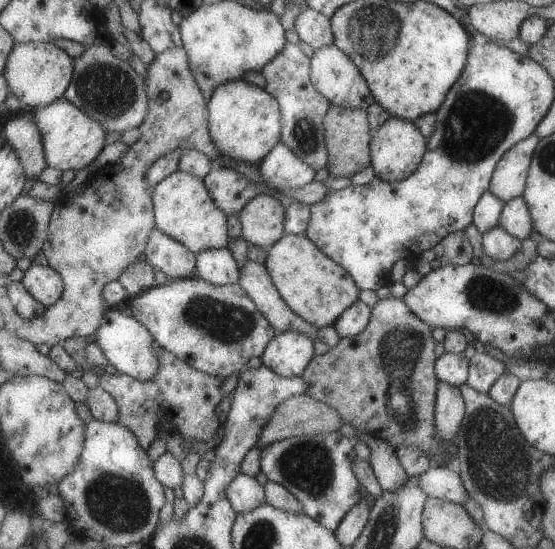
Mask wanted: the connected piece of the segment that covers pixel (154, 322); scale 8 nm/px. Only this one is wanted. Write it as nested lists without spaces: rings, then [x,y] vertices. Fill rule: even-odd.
[[[200,278],[172,279],[164,285],[150,288],[126,300],[129,314],[149,331],[155,344],[163,351],[170,352],[195,370],[214,377],[237,375],[252,356],[260,358],[261,353],[276,331],[261,316],[249,295],[238,284],[214,285]]]

